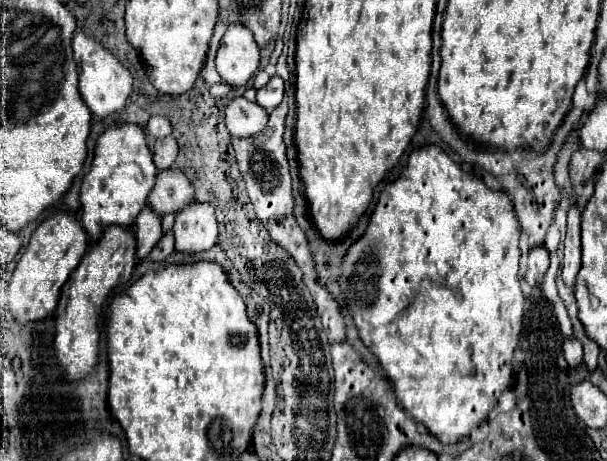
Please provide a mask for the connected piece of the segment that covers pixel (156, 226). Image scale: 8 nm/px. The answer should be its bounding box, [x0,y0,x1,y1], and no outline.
[136,206,162,260]

